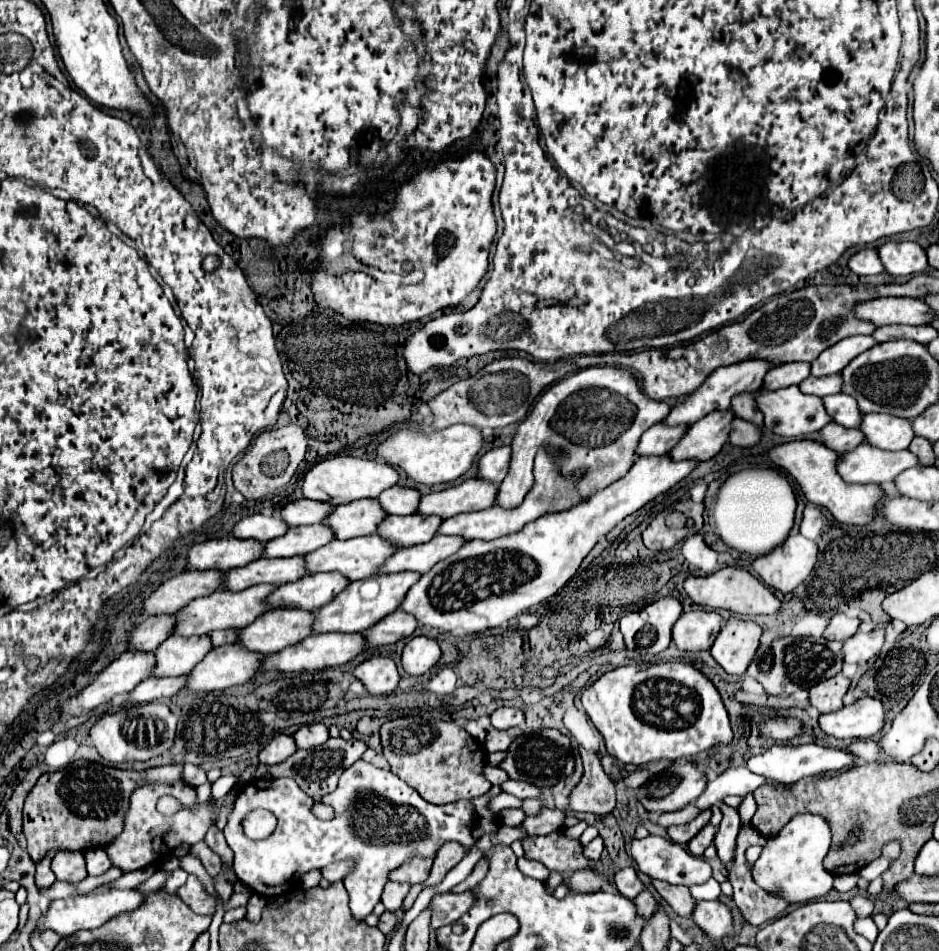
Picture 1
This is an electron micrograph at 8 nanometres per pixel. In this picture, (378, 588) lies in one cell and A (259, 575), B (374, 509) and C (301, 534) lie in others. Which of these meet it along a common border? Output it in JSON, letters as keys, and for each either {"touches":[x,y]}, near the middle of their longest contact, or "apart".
{"A":"apart","B":"apart","C":"apart"}

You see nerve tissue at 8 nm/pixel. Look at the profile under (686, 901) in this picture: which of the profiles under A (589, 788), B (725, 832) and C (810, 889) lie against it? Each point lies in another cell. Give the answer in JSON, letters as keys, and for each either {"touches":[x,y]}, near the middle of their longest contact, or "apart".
{"A":"apart","B":"apart","C":"apart"}

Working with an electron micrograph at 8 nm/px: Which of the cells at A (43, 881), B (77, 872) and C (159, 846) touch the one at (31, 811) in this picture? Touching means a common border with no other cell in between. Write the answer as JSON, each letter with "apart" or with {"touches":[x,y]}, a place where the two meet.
{"A":{"touches":[47,852]},"B":{"touches":[73,850]},"C":{"touches":[129,800]}}

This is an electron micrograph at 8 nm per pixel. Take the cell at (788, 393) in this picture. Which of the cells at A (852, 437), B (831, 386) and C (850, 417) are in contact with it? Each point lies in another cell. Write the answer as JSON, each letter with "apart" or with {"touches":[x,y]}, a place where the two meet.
{"A":{"touches":[825,425]},"B":{"touches":[808,393]},"C":{"touches":[827,410]}}

